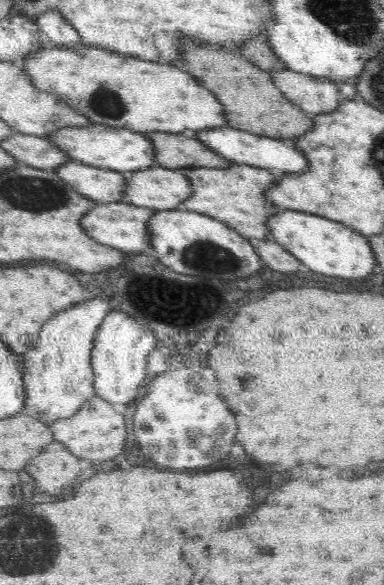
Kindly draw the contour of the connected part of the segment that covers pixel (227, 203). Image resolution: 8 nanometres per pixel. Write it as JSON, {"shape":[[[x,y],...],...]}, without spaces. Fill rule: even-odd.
{"shape":[[[236,164],[225,168],[186,168],[186,177],[192,186],[192,195],[185,199],[178,209],[204,213],[229,225],[236,233],[246,238],[266,240],[270,238],[269,229],[265,223],[269,217],[276,215],[282,209],[272,207],[266,201],[264,193],[278,181],[278,175],[266,168]]]}

